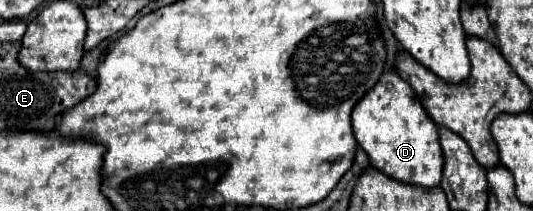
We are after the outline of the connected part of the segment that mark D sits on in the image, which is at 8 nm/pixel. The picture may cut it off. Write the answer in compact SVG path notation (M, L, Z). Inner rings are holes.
M385 71L375 87L363 97L351 113L351 125L359 147L367 153L371 165L393 179L411 185L439 185L443 171L443 153L437 125L423 109L419 97L407 81L395 71Z

